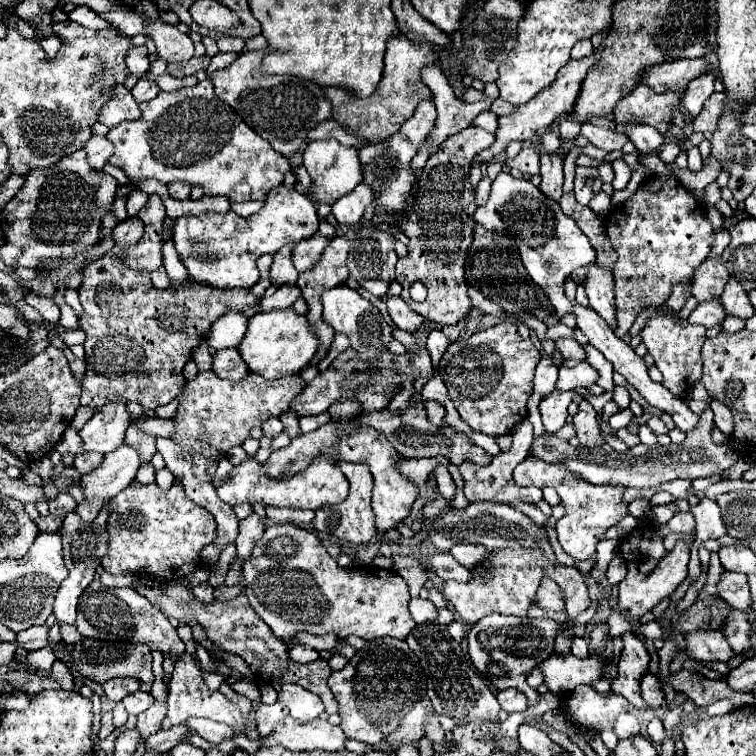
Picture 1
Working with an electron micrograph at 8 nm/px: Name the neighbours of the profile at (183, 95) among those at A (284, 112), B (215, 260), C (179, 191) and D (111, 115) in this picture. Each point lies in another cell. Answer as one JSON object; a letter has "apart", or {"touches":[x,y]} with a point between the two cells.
{"A":{"touches":[244,121]},"B":{"touches":[272,189]},"C":{"touches":[181,180]},"D":{"touches":[130,120]}}

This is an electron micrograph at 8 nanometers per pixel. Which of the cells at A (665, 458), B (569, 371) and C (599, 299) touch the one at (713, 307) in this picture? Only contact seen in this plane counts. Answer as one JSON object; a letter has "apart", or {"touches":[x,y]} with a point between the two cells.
{"A":"apart","B":"apart","C":"apart"}

